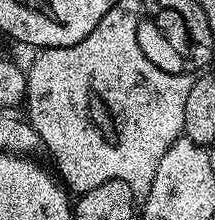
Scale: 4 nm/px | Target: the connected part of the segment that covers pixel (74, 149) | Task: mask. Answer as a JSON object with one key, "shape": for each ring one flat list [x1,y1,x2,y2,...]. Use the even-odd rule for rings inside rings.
{"shape":[[107,16,100,18,96,30,88,34,80,42,76,42,67,48,44,48,33,53,34,61,28,67,26,78,26,99,24,108,27,108,30,125,40,134,42,147,48,153,54,155,54,160,58,163,56,167,57,175,67,189,73,190,78,184,78,176,94,176,103,180,119,180,129,186,134,191,135,197,145,198,152,186,156,176,157,164,164,157,165,151,184,133,184,102,188,98,188,90,192,90,195,82,193,75,166,73,158,69,152,62,144,56,140,50,140,43,137,41,137,26,140,20,126,20,126,16]]}

